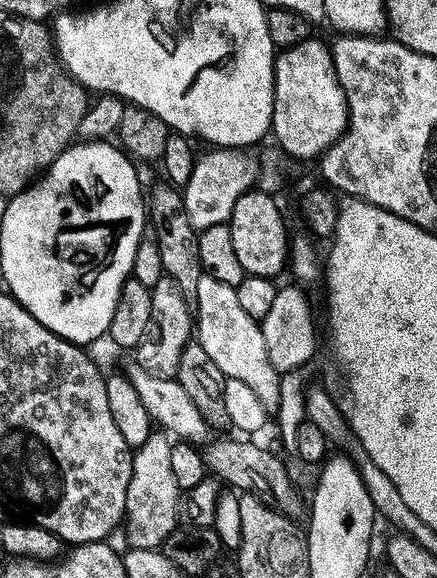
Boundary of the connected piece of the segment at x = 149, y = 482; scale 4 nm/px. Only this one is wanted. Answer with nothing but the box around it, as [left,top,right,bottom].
[125,433,183,551]

